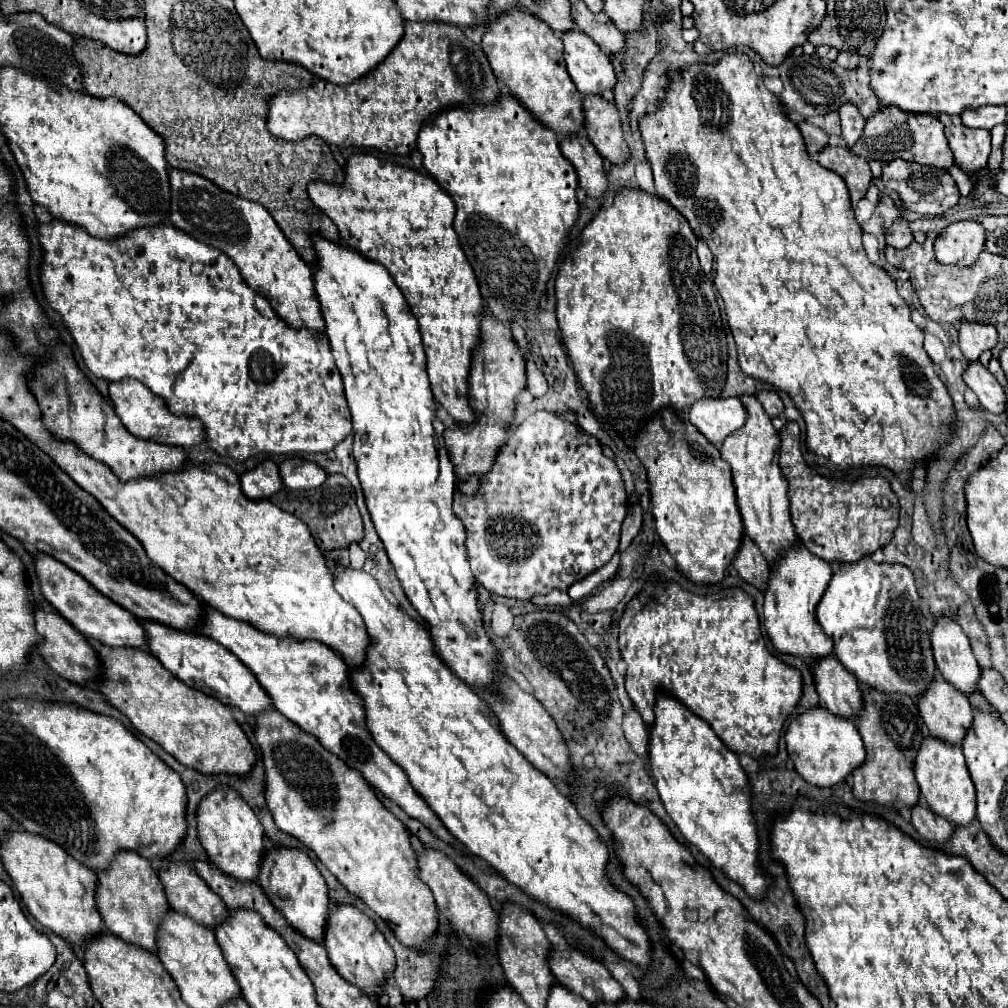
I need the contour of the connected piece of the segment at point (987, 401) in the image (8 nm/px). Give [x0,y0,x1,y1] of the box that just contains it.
[964,361,1006,415]

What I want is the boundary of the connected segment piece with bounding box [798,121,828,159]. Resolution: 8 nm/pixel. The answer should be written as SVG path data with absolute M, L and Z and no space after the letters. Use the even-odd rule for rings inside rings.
M802 121L798 127L800 127L802 137L804 137L804 141L806 141L806 149L808 149L808 153L816 159L818 153L828 145L828 135L824 133L824 129L812 125L810 121Z

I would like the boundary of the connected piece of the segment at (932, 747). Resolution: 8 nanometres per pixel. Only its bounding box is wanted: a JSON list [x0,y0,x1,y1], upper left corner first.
[914,737,976,825]

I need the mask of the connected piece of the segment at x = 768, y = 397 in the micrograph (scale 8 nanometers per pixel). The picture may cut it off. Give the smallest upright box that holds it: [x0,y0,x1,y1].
[756,391,784,417]

